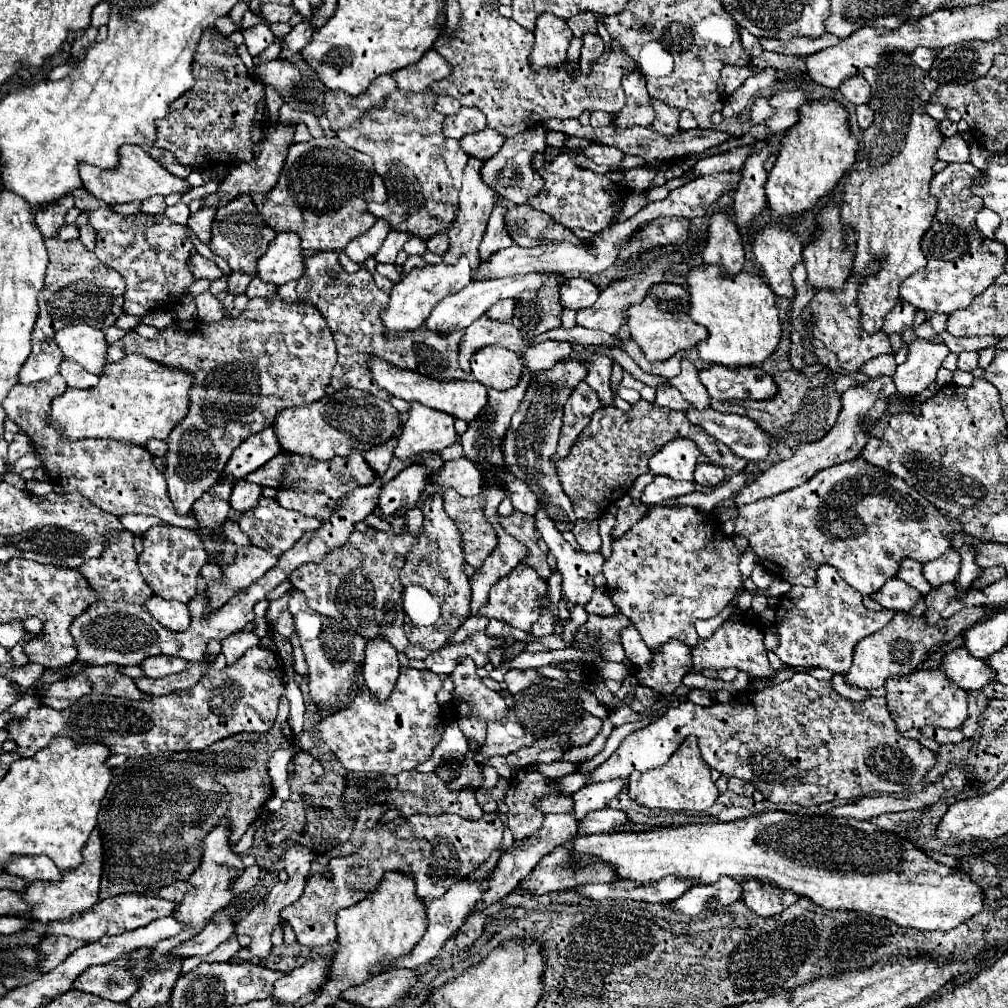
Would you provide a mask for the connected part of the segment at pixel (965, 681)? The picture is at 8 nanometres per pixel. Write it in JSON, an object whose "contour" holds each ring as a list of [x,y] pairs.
{"contour":[[[966,648],[950,650],[942,658],[942,670],[956,686],[968,692],[994,682],[992,670],[988,670],[988,664],[984,660],[974,658]]]}

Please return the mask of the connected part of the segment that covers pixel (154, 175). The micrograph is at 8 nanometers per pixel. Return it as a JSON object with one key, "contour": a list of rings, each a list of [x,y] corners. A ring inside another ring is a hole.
{"contour":[[[120,146],[118,164],[114,168],[104,170],[104,168],[80,162],[78,172],[82,178],[82,188],[88,190],[98,200],[104,200],[108,204],[124,204],[124,202],[132,202],[132,200],[146,200],[146,198],[156,196],[156,194],[160,194],[160,196],[168,196],[172,192],[184,194],[190,186],[186,180],[176,178],[168,170],[164,170],[140,146]]]}

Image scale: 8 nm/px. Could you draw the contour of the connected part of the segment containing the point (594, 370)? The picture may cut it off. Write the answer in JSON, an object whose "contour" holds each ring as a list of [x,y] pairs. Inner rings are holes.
{"contour":[[[594,354],[592,362],[588,362],[588,378],[584,380],[592,390],[596,390],[602,406],[612,406],[614,396],[610,392],[610,374],[612,374],[612,360],[602,354]]]}

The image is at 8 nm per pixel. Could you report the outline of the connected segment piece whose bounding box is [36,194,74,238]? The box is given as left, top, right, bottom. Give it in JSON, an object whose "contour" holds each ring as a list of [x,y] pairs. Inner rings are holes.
{"contour":[[[68,194],[62,200],[60,198],[54,200],[48,206],[48,210],[44,210],[44,208],[36,210],[36,224],[44,238],[50,238],[50,236],[54,238],[58,234],[58,228],[64,226],[64,216],[68,214],[68,210],[72,206],[74,206],[74,198],[72,198],[72,194]]]}

